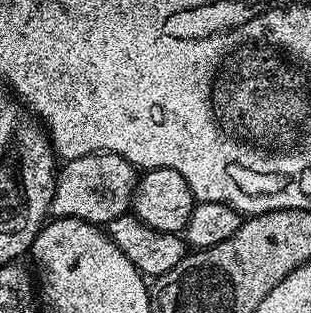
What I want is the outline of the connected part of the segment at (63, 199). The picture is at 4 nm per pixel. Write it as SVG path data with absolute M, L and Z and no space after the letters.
M94 151L91 155L75 157L58 170L50 212L58 219L82 219L108 225L112 219L130 210L138 178L138 168L113 151Z

